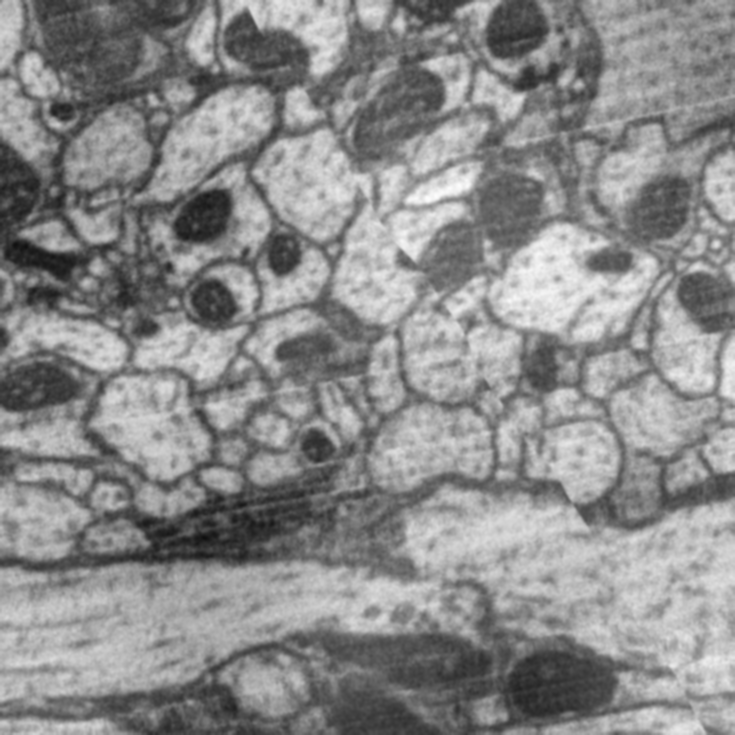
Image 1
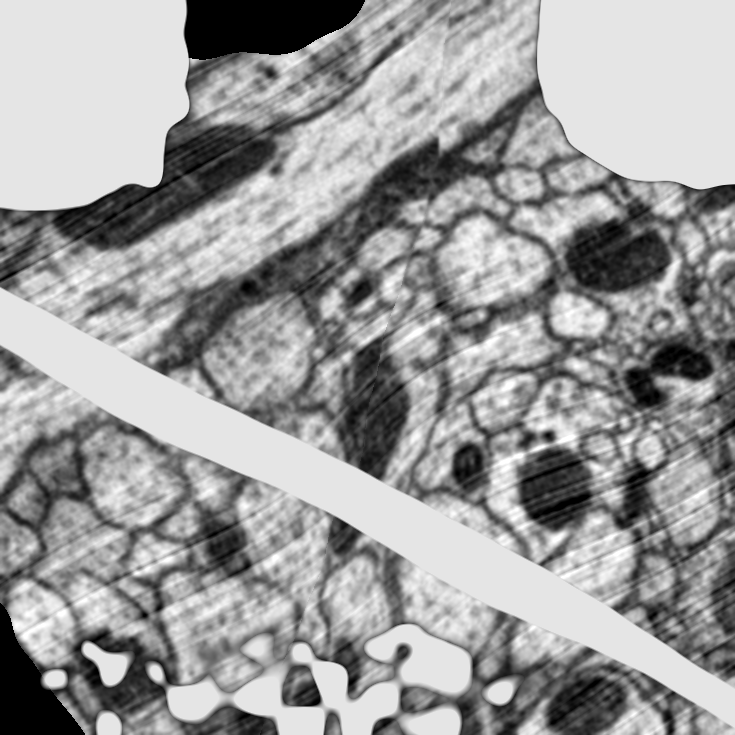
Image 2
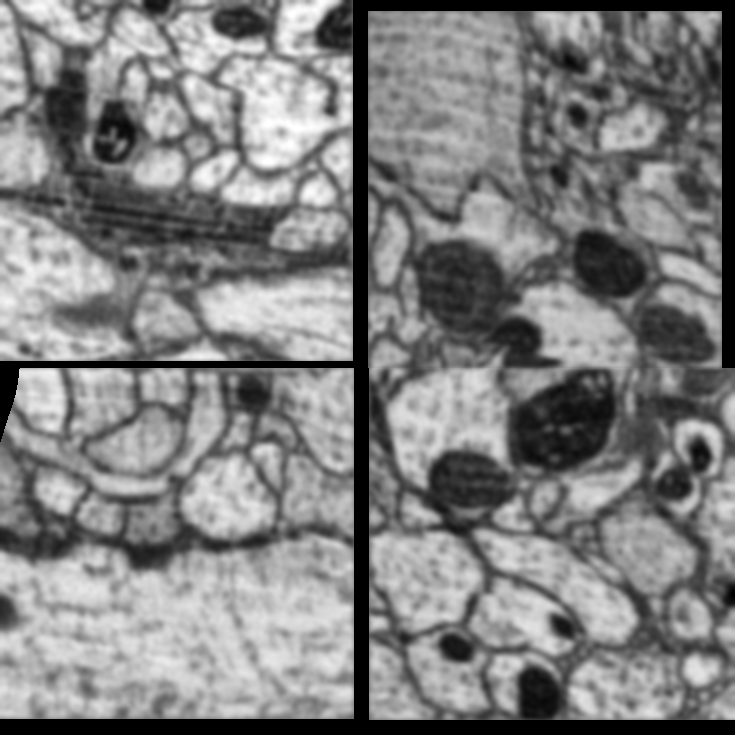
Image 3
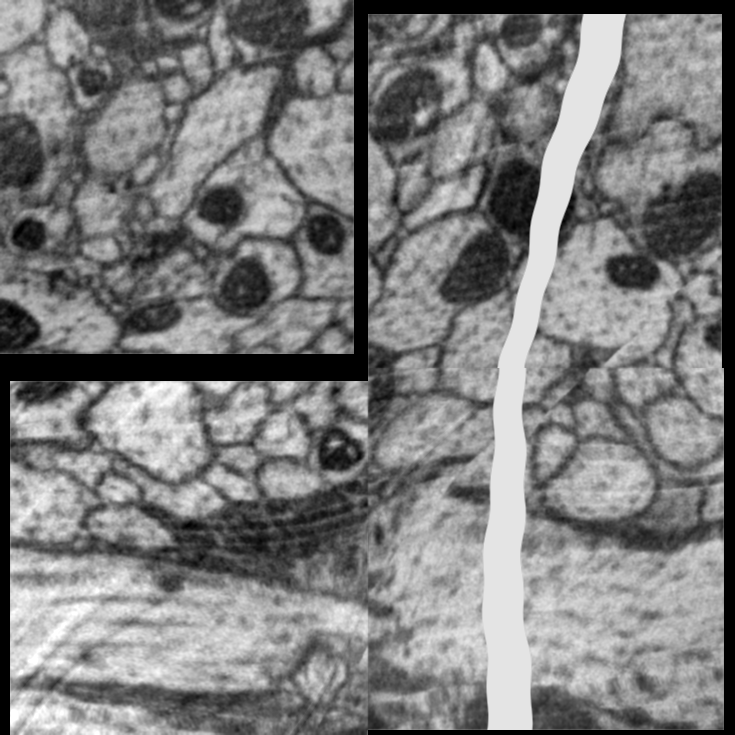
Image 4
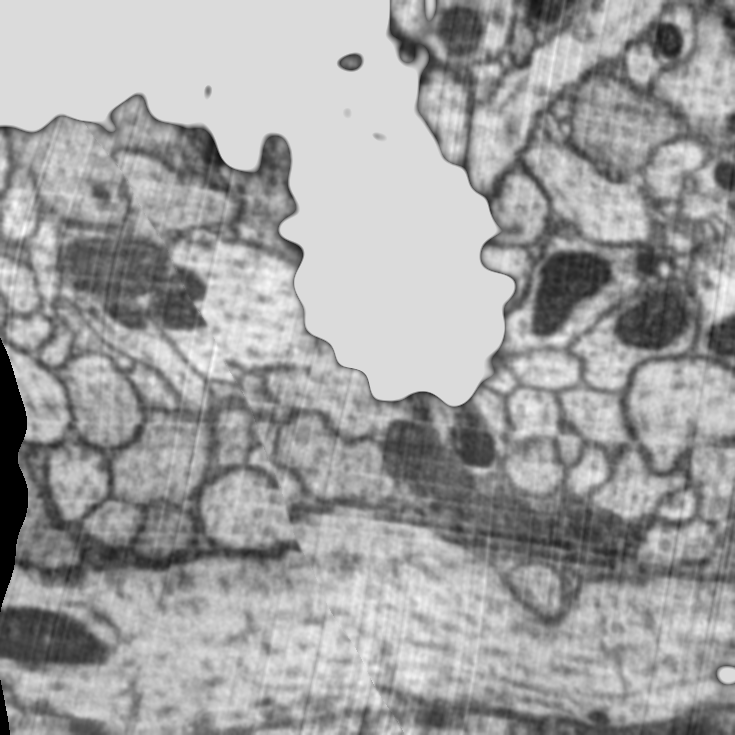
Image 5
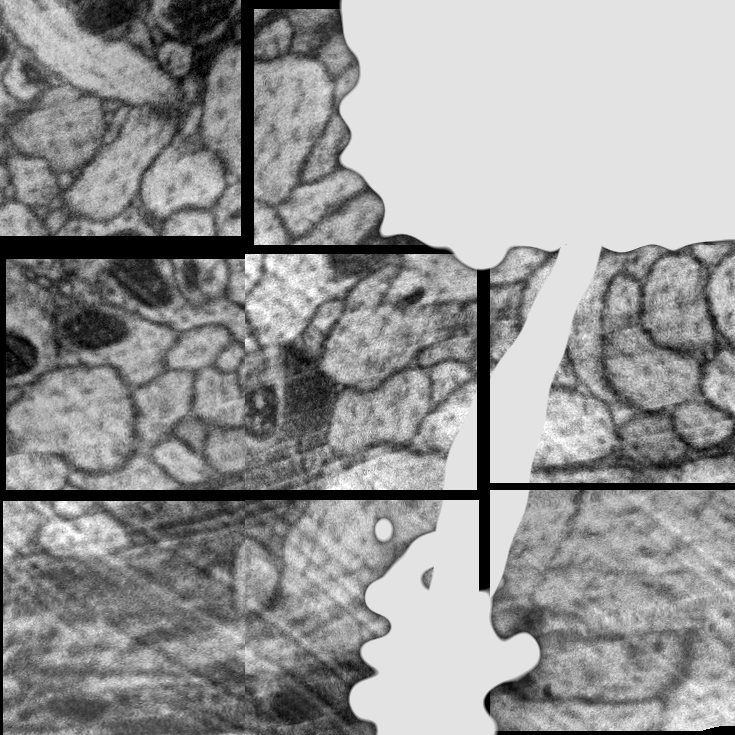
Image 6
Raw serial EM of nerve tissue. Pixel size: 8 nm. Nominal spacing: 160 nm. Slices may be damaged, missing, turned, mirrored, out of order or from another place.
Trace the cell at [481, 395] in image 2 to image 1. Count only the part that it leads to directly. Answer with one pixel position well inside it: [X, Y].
[223, 294]

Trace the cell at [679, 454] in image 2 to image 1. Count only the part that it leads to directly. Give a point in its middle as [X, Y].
[115, 149]

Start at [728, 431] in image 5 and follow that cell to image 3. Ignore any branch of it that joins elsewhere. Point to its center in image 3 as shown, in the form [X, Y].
[286, 113]

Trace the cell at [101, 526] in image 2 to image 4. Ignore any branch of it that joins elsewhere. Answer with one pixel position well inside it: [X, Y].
[681, 432]

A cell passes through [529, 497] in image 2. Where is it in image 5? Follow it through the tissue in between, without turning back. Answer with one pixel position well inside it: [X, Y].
[519, 213]

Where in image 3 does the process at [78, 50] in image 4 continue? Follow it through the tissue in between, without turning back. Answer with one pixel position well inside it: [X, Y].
[700, 443]

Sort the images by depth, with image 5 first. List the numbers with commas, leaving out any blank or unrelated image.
5, 6, 3, 4, 1, 2

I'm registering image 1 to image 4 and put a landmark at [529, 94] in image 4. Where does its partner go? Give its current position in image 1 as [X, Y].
[516, 101]

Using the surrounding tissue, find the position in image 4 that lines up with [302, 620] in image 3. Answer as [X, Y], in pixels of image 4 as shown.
[443, 575]

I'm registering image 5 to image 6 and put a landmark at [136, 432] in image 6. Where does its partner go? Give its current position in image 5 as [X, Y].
[609, 444]

